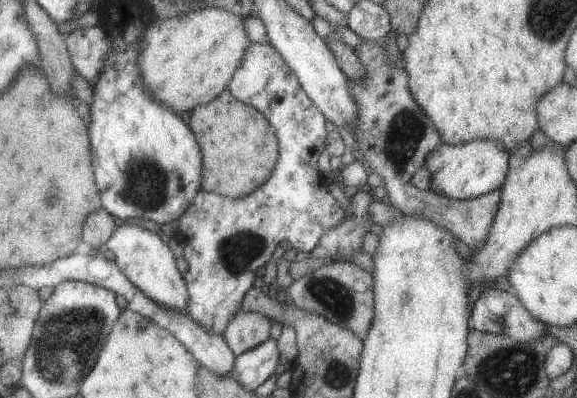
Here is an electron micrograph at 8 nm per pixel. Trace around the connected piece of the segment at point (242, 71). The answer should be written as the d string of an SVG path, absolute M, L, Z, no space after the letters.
M249 42L239 65L236 65L236 71L228 81L227 88L234 99L253 107L266 117L266 121L274 129L278 153L270 177L252 193L238 199L230 199L201 189L192 197L192 203L178 219L175 237L182 247L182 255L188 268L183 274L188 293L187 312L192 321L196 321L196 325L214 335L222 335L228 322L240 310L246 291L258 284L254 276L256 269L265 265L276 247L289 241L297 252L310 253L316 247L322 233L340 225L344 217L344 211L330 194L326 178L316 167L320 153L325 150L325 117L304 93L278 52L270 44Z

